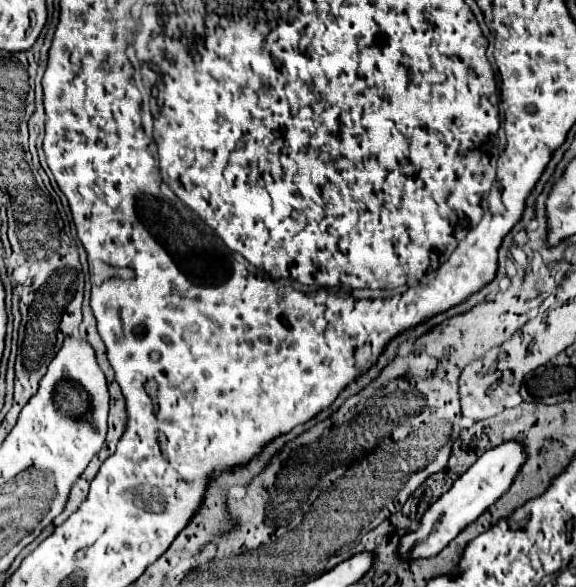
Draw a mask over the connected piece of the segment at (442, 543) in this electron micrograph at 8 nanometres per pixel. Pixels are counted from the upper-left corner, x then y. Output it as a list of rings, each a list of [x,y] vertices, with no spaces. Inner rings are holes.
[[[507,440],[497,448],[487,450],[453,486],[445,492],[421,518],[421,526],[401,540],[401,554],[411,558],[429,558],[439,554],[467,524],[477,520],[489,506],[493,506],[505,492],[509,492],[523,464],[527,462],[527,448],[521,440]]]

